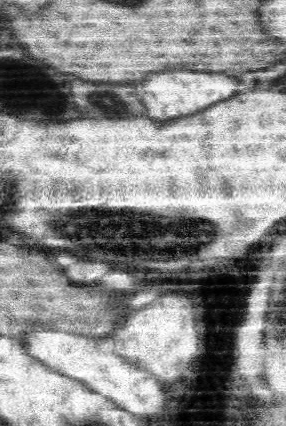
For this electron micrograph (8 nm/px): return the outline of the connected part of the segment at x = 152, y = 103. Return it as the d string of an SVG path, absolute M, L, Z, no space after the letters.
M169 70L163 74L151 74L143 82L145 94L143 102L149 110L149 118L153 120L173 120L183 118L189 114L197 114L203 108L209 108L211 104L217 104L221 100L227 100L235 96L237 92L237 78L231 78L221 72L189 72L189 70Z

